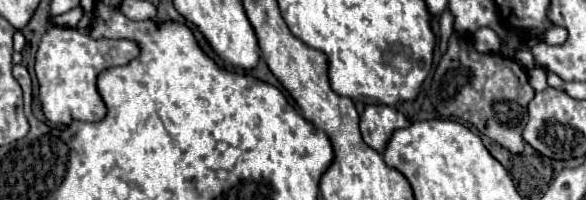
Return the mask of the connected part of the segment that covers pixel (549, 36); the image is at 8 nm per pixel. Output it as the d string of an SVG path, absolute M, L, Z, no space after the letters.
M552 26L552 28L548 28L548 30L544 30L544 32L540 34L540 40L546 42L546 44L560 44L560 42L564 42L566 36L568 36L568 32L566 32L564 28Z

